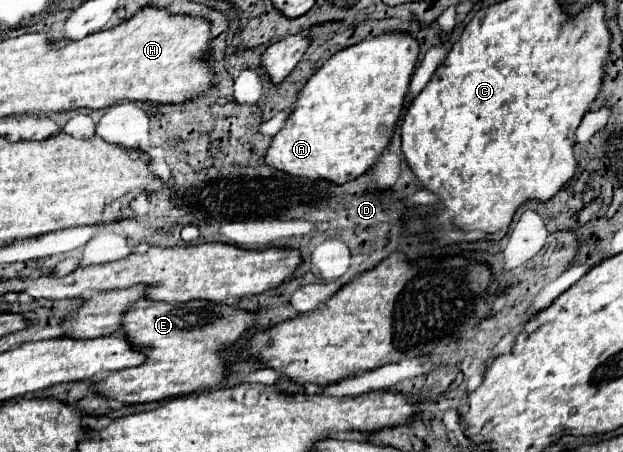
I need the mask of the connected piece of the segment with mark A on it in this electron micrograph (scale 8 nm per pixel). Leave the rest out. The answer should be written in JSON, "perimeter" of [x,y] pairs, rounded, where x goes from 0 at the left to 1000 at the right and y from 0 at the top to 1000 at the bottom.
{"perimeter":[[[621,71],[592,80],[576,97],[538,115],[480,204],[477,235],[467,248],[461,274],[438,305],[425,358],[467,389],[490,389],[499,398],[522,394],[538,407],[554,407],[557,398],[586,385],[592,372],[599,372],[612,336],[628,319],[634,270],[650,230],[669,128],[673,93],[657,71]]]}

